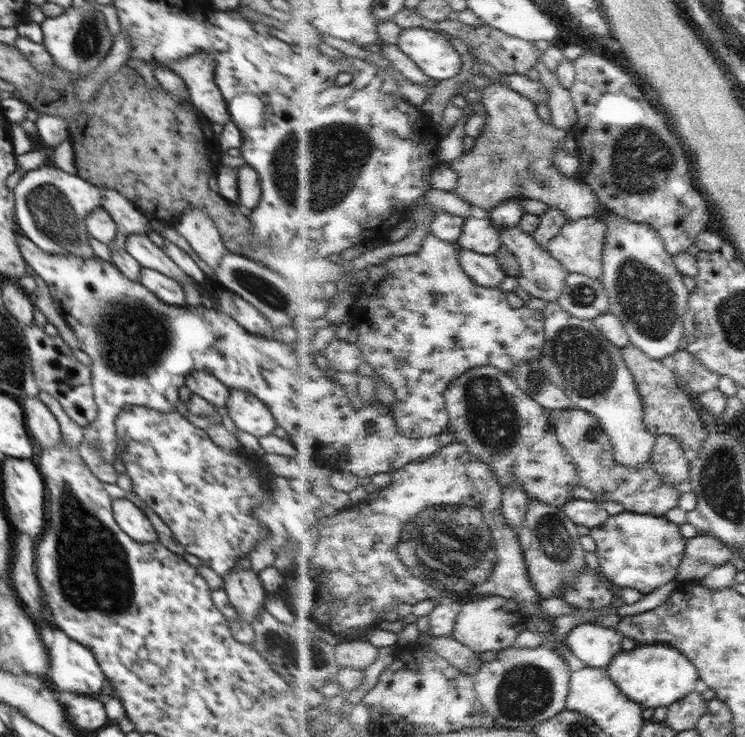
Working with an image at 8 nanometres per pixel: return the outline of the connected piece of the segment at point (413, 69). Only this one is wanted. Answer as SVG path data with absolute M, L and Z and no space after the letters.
M380 40L380 46L384 50L385 56L391 61L402 74L407 77L412 83L422 84L426 88L438 88L440 81L434 77L430 77L419 65L414 57L411 57L399 43L388 44Z

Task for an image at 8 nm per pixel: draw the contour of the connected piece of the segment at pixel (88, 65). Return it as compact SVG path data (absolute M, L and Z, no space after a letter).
M71 3L59 16L48 17L40 24L43 32L43 45L54 64L67 72L84 77L94 72L100 62L109 54L115 41L101 11L83 10Z

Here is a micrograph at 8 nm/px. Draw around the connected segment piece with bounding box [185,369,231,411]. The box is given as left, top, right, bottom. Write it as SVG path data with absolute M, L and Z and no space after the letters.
M202 369L192 372L186 377L185 385L191 390L192 395L202 398L221 411L225 410L231 389L210 371Z

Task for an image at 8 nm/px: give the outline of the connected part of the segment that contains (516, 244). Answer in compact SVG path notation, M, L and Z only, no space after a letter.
M521 225L504 227L501 237L503 244L508 246L521 262L522 274L517 278L520 286L532 297L542 298L546 301L559 300L566 288L570 270L552 254L549 248L545 249L532 233L524 231Z

